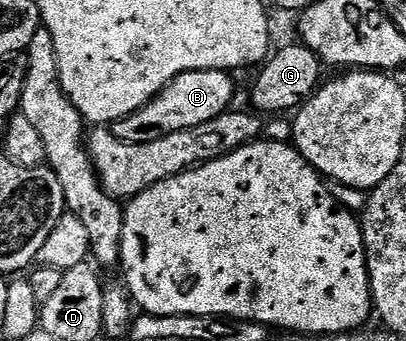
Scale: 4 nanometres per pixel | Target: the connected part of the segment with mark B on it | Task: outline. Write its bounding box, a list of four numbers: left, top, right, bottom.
[113,70,235,144]

